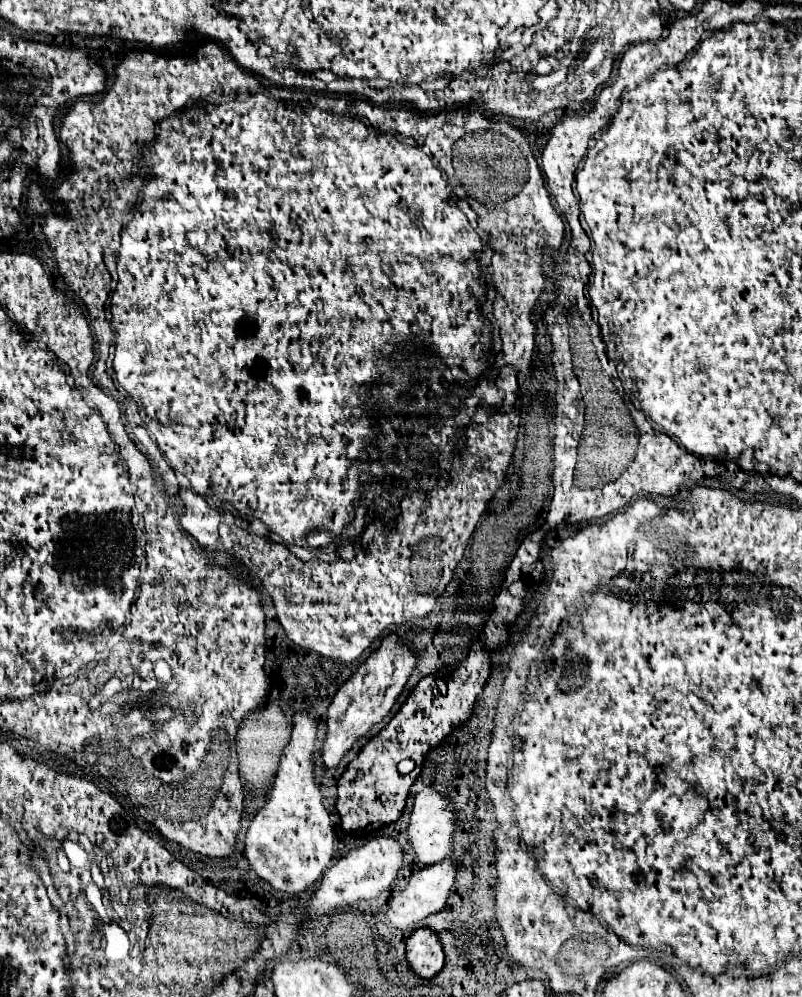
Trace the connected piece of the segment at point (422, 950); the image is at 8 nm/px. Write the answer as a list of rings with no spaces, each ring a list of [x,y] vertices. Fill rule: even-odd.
[[[417,929],[407,939],[407,963],[419,979],[433,979],[443,969],[443,947],[431,929]]]

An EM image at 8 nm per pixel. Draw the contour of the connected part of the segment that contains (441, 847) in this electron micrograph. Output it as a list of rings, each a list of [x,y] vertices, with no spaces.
[[[425,787],[415,793],[407,835],[409,835],[411,849],[415,853],[417,863],[433,865],[433,863],[443,861],[451,853],[451,837],[455,833],[455,817],[457,817],[457,813],[451,809],[451,799],[447,799],[445,795],[435,793],[431,787]]]

